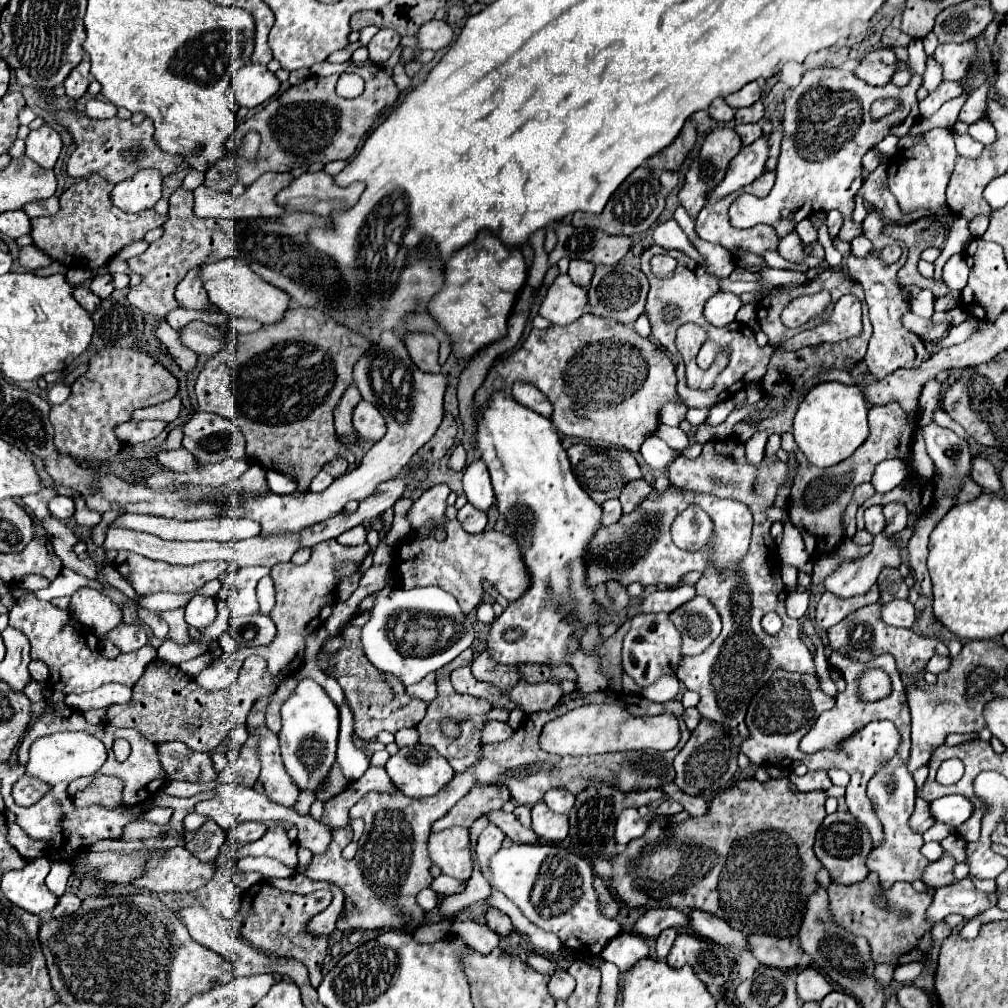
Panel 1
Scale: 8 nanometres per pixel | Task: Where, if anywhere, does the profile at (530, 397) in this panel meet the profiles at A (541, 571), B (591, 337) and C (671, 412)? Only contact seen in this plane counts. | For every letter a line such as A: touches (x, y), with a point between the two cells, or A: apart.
A: touches (527, 407)
B: touches (538, 390)
C: apart

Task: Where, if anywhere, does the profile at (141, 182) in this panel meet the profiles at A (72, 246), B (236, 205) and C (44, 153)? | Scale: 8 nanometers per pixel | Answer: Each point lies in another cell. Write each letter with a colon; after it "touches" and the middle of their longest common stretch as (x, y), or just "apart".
A: touches (120, 208)
B: apart
C: apart

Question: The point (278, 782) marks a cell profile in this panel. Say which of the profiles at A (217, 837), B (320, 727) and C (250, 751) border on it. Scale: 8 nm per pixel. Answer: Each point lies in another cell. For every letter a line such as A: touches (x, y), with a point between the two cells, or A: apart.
A: apart
B: touches (284, 767)
C: touches (258, 756)

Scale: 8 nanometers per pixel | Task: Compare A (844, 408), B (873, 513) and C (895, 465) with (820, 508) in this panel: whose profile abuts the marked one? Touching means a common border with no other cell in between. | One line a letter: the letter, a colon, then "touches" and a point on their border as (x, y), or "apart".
A: touches (841, 460)
B: apart
C: touches (884, 460)

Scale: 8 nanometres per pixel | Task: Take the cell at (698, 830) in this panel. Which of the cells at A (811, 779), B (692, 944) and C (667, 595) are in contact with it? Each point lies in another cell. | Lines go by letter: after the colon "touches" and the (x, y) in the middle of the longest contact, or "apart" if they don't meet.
A: touches (802, 791)
B: apart
C: apart

